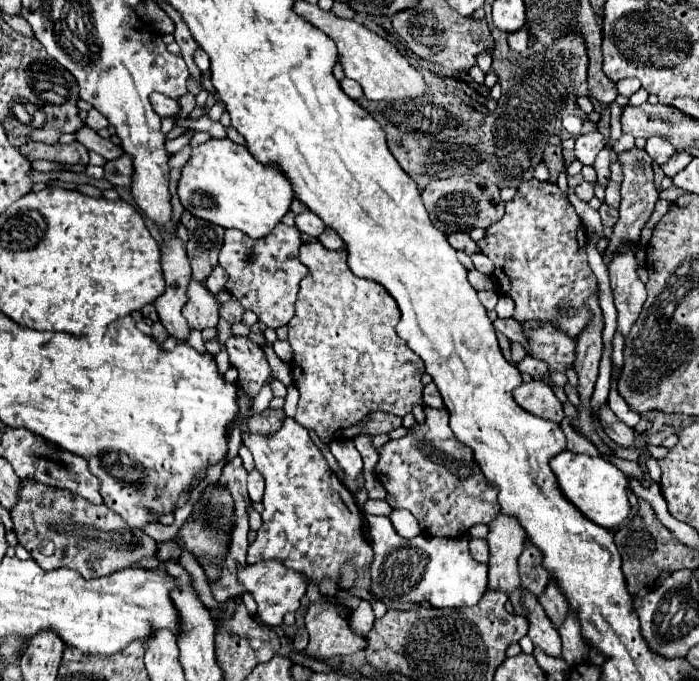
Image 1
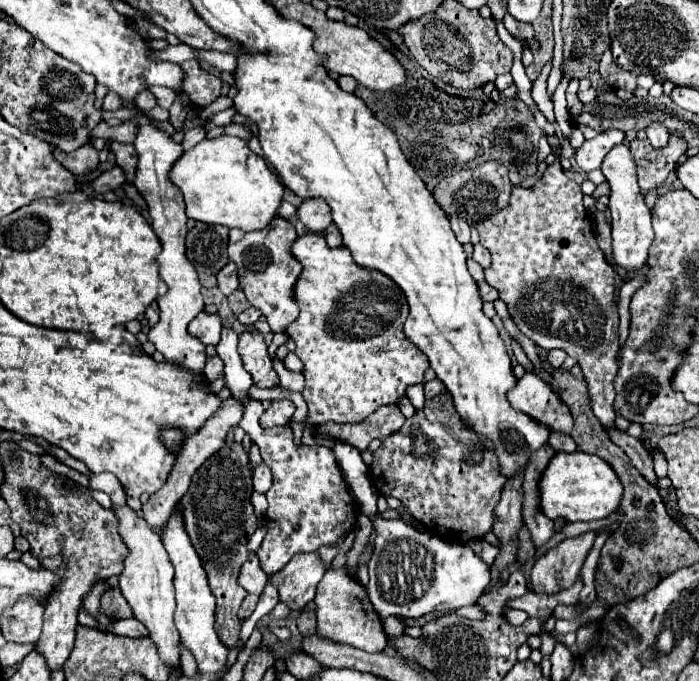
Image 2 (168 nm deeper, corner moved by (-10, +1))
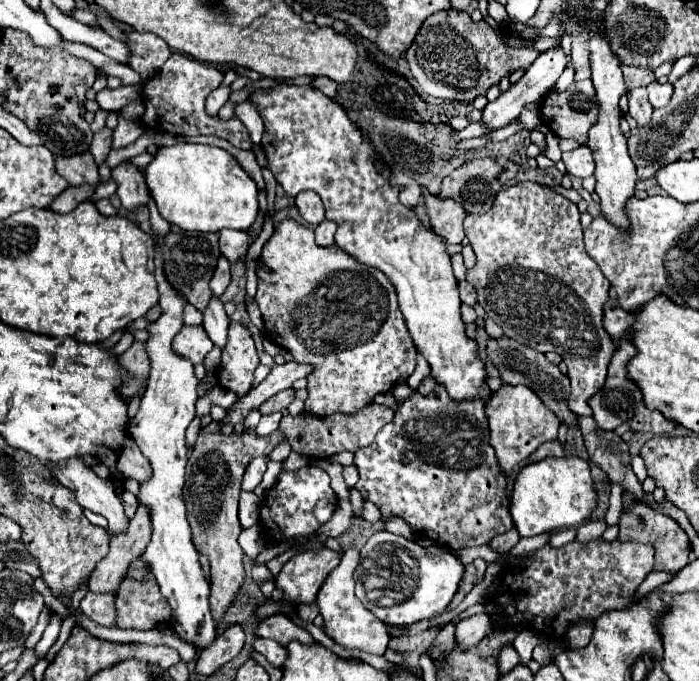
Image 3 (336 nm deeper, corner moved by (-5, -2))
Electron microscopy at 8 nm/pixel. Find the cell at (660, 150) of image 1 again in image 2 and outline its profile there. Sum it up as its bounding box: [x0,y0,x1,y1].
[647,124,669,148]

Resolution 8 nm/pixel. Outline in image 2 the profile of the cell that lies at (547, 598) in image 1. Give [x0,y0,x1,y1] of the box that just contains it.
[531,532,595,594]

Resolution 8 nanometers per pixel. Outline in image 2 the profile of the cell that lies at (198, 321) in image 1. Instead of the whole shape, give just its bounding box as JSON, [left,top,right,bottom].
[189,312,223,344]

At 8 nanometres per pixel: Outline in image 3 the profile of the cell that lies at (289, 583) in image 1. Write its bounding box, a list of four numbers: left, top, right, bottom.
[276,547,342,603]

